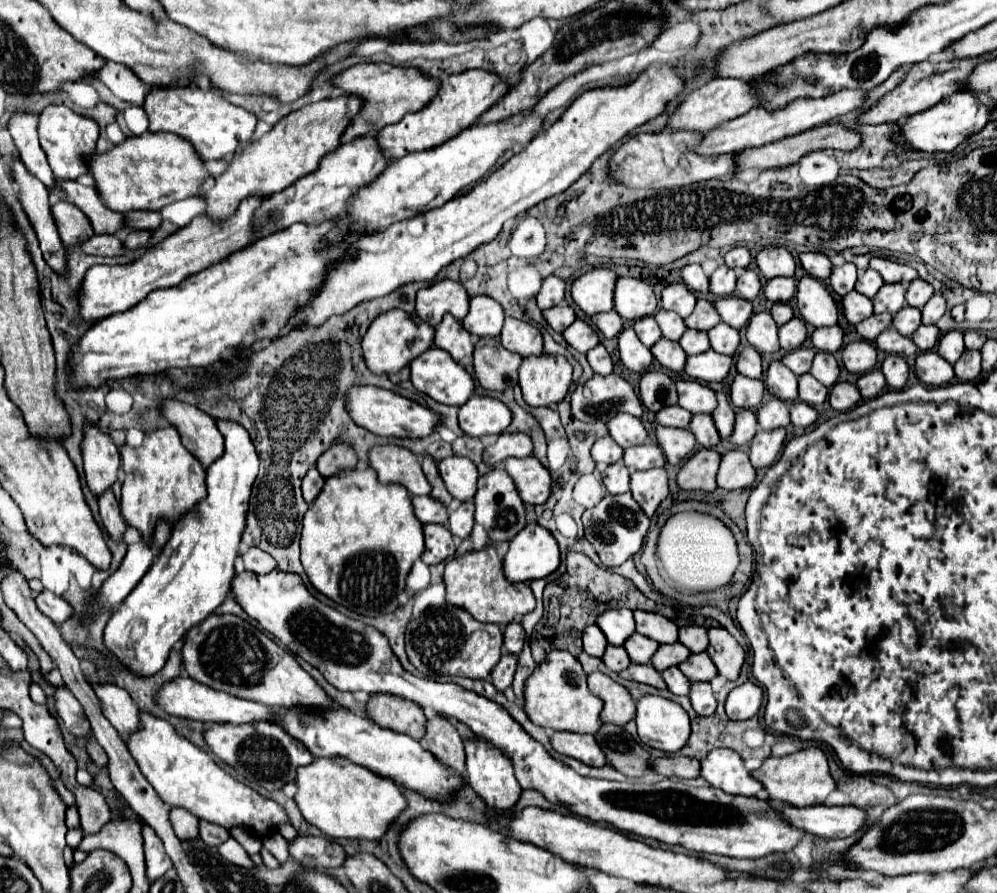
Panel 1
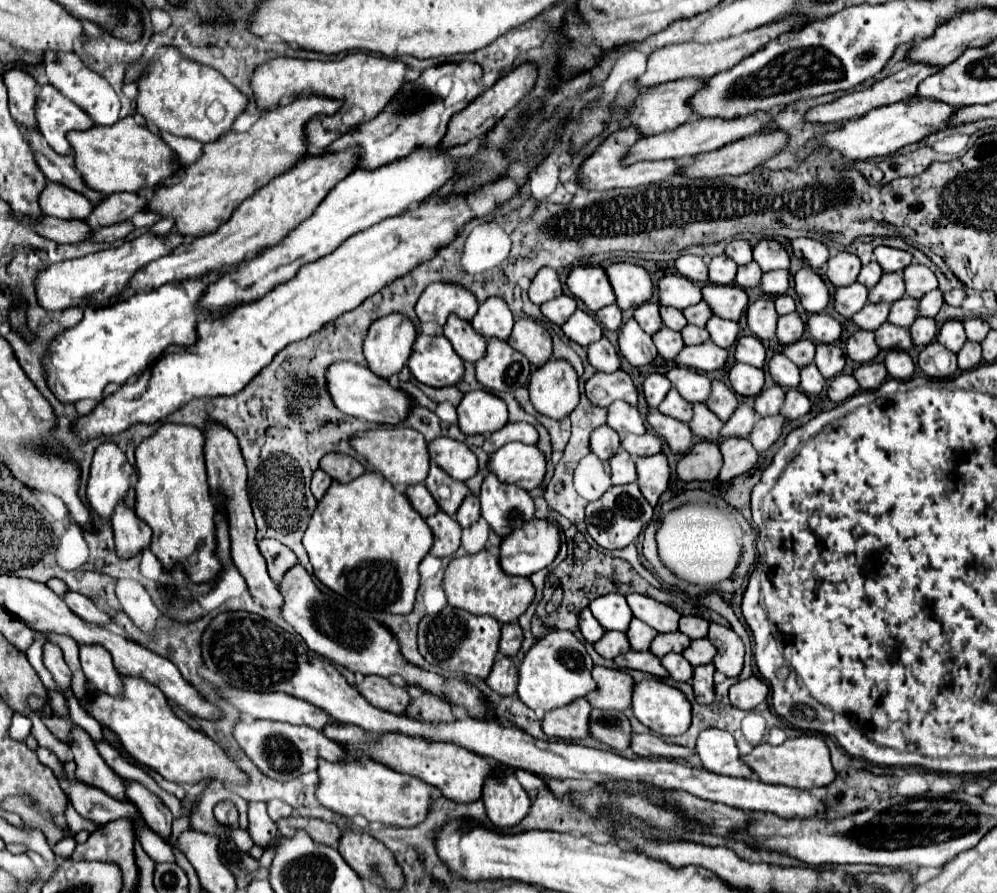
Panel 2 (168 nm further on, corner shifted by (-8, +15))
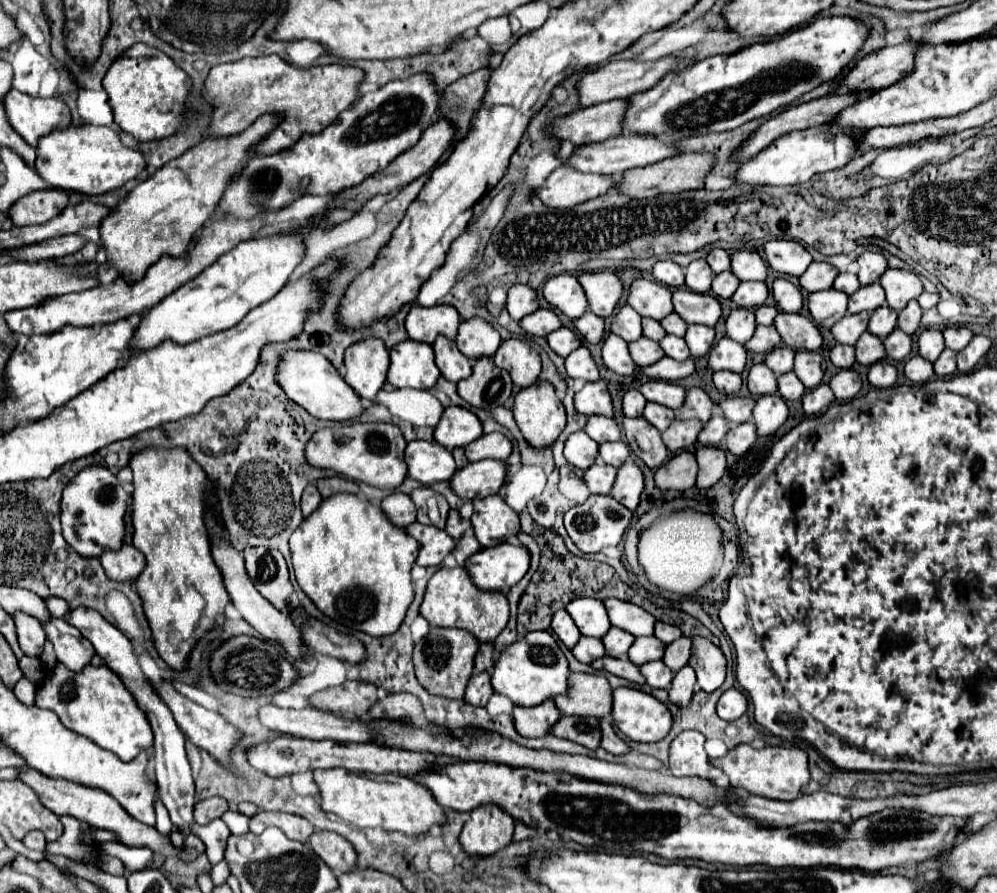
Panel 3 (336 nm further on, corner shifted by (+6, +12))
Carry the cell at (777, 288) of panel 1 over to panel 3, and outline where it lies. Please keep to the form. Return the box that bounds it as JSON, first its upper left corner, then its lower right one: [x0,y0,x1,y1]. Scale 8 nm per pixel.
[733,281,769,307]

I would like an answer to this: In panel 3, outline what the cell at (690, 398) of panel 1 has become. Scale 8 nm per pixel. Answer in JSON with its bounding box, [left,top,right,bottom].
[639,379,687,409]

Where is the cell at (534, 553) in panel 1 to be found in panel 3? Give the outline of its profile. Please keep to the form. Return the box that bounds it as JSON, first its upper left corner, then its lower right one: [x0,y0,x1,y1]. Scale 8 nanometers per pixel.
[465,541,531,593]

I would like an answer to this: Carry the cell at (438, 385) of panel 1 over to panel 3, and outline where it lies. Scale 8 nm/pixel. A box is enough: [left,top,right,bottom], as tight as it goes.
[387,339,441,389]

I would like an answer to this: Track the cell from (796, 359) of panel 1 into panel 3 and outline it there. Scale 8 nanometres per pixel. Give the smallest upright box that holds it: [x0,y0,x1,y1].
[765,345,795,375]

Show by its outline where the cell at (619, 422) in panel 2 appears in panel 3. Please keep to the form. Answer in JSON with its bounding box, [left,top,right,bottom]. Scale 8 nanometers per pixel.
[585,415,621,443]

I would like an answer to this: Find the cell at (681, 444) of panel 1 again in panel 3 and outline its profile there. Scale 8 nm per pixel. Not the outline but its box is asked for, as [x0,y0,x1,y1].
[623,417,669,467]

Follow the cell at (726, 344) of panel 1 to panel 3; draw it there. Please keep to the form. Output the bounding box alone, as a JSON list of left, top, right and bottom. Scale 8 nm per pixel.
[685,325,715,357]

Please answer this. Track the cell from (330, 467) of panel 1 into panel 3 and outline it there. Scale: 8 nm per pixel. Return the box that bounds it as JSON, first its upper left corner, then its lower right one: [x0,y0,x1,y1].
[315,477,359,497]

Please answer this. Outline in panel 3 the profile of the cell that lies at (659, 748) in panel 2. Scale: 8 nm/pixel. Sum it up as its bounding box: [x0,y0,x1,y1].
[601,715,631,755]

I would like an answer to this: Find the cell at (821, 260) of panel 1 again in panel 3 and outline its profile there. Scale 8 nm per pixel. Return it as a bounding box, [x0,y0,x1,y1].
[765,239,813,277]

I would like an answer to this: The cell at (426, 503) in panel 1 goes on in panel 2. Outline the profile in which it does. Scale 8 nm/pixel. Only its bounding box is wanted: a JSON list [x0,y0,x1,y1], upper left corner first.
[405,484,439,518]

